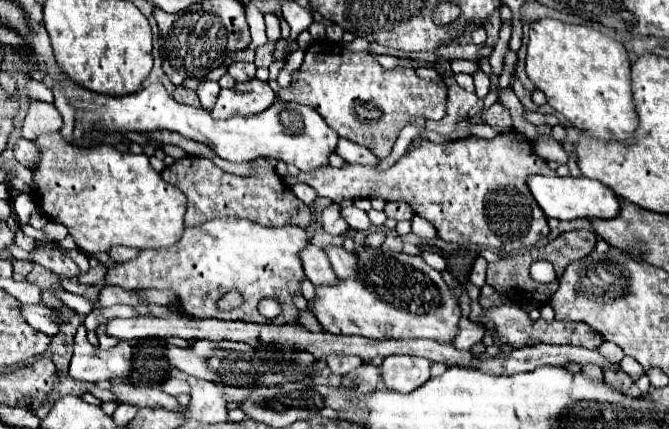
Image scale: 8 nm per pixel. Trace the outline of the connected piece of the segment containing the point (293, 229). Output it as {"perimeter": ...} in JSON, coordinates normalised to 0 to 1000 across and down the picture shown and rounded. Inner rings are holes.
{"perimeter":[[[324,508],[312,513],[309,522],[277,531],[268,564],[256,578],[244,583],[211,583],[205,601],[193,611],[172,615],[160,629],[160,662],[181,667],[187,676],[223,676],[223,671],[253,671],[259,676],[288,741],[330,741],[330,746],[360,746],[360,751],[381,751],[381,755],[438,755],[444,751],[444,723],[438,713],[435,690],[447,681],[447,662],[456,648],[447,583],[459,569],[456,536],[447,527],[420,527],[420,531],[396,531],[384,517],[366,508]],[[339,681],[357,681],[363,690],[363,709],[345,727],[333,727],[324,713],[324,699]],[[393,695],[411,695],[420,709],[420,732],[408,746],[387,732],[384,713]]]}

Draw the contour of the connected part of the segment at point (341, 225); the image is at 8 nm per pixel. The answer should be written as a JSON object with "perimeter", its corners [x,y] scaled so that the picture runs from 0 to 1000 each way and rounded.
{"perimeter":[[[492,476],[489,485],[483,485],[480,522],[489,545],[501,545],[501,550],[516,545],[522,536],[522,522],[516,522],[516,513],[507,499],[507,476]]]}

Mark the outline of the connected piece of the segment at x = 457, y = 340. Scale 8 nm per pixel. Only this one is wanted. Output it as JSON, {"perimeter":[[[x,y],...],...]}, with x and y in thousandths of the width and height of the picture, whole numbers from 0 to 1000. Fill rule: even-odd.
{"perimeter":[[[689,741],[683,783],[677,788],[677,807],[683,816],[701,816],[707,802],[722,793],[722,779],[725,779],[725,765],[719,755],[704,751],[701,741]]]}

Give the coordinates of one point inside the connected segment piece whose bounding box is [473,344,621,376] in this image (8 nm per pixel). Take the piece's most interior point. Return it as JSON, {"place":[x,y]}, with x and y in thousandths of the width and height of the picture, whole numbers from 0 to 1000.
{"place":[782,837]}

